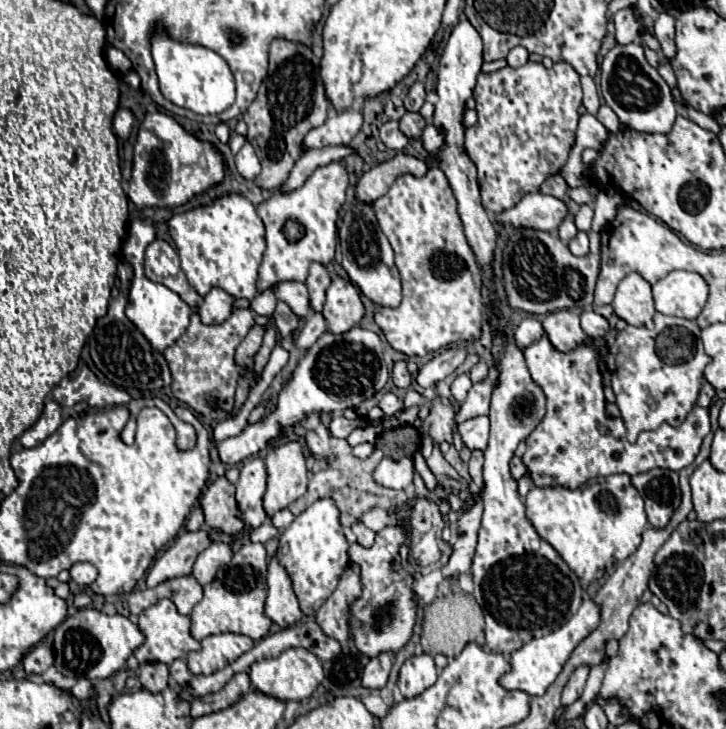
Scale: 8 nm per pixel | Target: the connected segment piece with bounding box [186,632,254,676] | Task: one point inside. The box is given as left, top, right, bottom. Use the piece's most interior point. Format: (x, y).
(217, 651)

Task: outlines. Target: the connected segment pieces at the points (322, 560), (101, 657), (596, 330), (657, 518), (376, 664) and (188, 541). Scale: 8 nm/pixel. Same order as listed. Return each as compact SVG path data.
M322 498L306 508L294 522L282 532L278 546L278 560L292 578L294 592L300 600L300 608L306 616L314 616L318 608L328 600L340 582L340 574L348 566L348 540L342 532L338 506L332 498Z
M94 608L78 610L74 616L68 616L54 632L54 660L56 668L66 674L66 670L72 670L78 678L88 680L100 680L108 678L120 668L126 666L126 660L130 654L146 640L142 630L138 630L138 624L134 624L130 618L122 614L108 616Z
M584 310L584 312L580 314L580 322L582 322L582 330L584 330L586 336L590 336L590 338L600 338L600 336L604 336L606 330L610 328L608 320L606 320L602 314L594 312L594 310L590 310L590 312Z
M654 468L650 472L632 476L632 484L646 502L648 522L662 530L662 526L670 522L670 514L674 514L678 502L682 502L682 492L678 490L678 472Z
M382 652L374 658L370 658L370 662L366 664L364 674L362 674L362 684L366 688L384 688L388 682L392 658L394 658L392 652Z
M202 528L196 532L184 532L180 534L172 546L168 546L160 558L154 562L154 566L150 568L150 574L146 578L148 586L156 586L168 578L176 578L176 576L184 576L192 572L194 566L194 558L198 558L198 554L202 550L206 550L206 546L210 546L210 530Z

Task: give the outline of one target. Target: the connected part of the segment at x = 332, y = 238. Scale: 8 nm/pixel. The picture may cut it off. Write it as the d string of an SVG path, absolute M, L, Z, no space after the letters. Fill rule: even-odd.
M330 162L326 166L316 168L302 188L280 194L274 192L268 200L264 200L256 210L266 226L266 252L260 264L260 276L258 276L258 290L266 290L270 286L276 286L284 280L298 280L304 282L308 268L312 262L320 262L328 266L336 256L336 244L338 244L338 212L344 206L346 200L346 188L348 188L348 170L344 162ZM286 222L298 222L304 228L304 236L296 242L290 242L282 230Z

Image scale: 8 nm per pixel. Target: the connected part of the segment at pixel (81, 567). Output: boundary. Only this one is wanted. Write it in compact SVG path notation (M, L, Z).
M76 562L72 568L70 568L70 576L76 584L80 586L88 586L96 580L98 576L98 570L94 566L90 566L88 562Z

